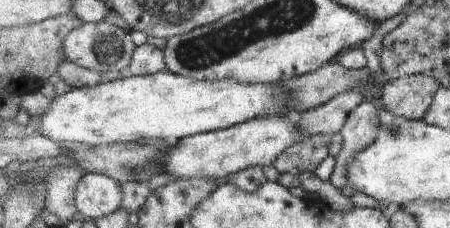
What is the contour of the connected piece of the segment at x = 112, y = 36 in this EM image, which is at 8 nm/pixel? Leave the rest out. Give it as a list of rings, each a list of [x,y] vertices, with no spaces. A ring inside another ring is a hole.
[[[108,22],[86,23],[80,25],[65,39],[65,54],[67,61],[74,62],[77,66],[104,73],[108,70],[121,72],[129,68],[133,62],[136,44],[132,40],[130,31],[122,30],[118,26],[112,26]]]

